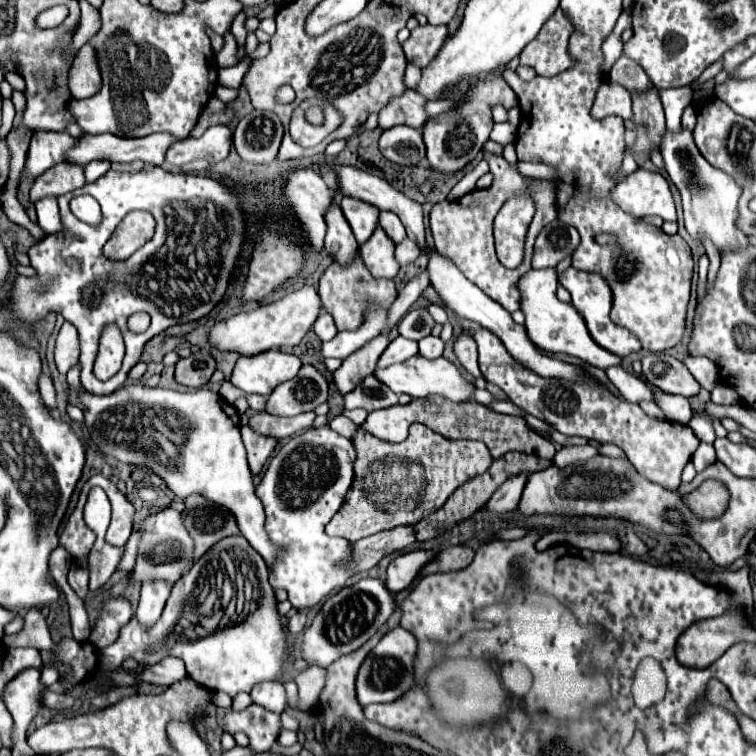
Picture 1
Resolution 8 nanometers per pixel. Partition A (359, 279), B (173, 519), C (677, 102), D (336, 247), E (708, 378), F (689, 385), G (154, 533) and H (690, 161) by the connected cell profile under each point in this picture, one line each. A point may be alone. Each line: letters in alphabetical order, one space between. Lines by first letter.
A
B G
C
D
E
F
H

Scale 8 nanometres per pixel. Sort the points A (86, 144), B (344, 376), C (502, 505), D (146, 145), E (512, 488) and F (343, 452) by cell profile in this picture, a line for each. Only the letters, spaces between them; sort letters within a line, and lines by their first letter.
A D
B
C E
F

